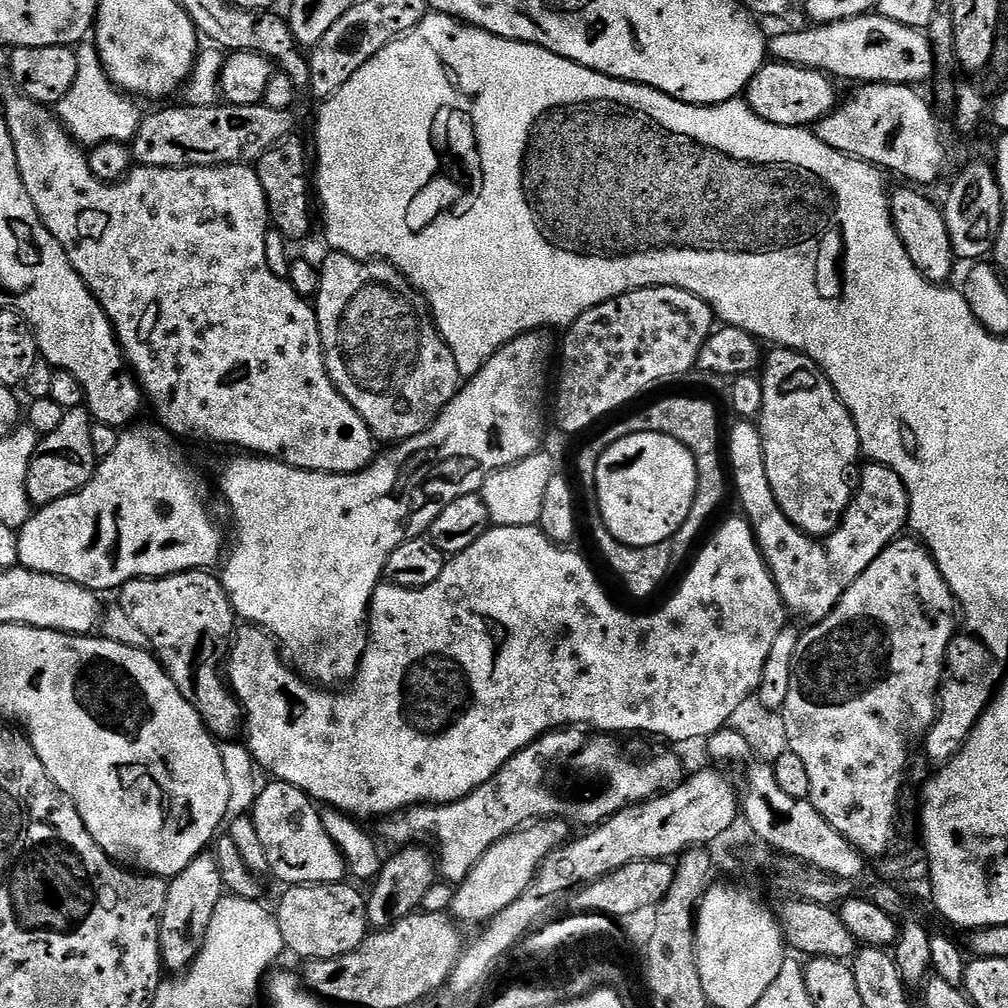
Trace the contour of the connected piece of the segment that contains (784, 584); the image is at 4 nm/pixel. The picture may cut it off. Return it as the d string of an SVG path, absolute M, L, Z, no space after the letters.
M740 418L735 422L737 424L726 432L726 464L730 469L731 487L732 484L736 487L736 496L740 499L741 510L744 511L741 512L743 519L747 520L752 528L756 545L760 547L760 554L776 583L776 590L785 609L791 615L793 612L800 620L808 620L809 625L822 622L830 614L830 610L838 606L842 594L850 590L858 574L862 574L862 570L866 570L866 566L870 566L870 562L874 562L874 558L878 558L878 554L882 554L882 550L886 550L886 546L903 533L900 532L903 528L909 527L906 486L902 478L894 474L894 470L881 464L865 463L859 469L858 483L855 485L852 501L848 503L844 517L840 519L840 525L826 537L807 536L801 528L792 525L790 518L786 518L786 514L782 514L774 498L774 490L770 490L770 478L766 478L766 462L759 427L751 419Z

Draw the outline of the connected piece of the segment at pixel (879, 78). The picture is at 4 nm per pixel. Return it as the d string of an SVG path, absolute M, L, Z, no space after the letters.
M879 14L808 26L805 32L780 32L773 40L771 37L770 56L782 64L812 68L837 81L856 80L860 84L920 86L923 80L931 81L934 76L932 47L927 35L919 28L902 26Z

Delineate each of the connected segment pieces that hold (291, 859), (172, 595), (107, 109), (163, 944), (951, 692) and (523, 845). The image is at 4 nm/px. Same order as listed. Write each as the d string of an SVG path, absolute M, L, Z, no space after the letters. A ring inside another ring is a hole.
M272 780L257 791L250 818L258 830L262 850L266 850L268 872L276 875L281 885L338 884L345 879L344 859L338 846L330 842L320 814L312 797L281 780Z
M201 570L131 580L119 589L118 606L126 618L146 634L152 655L160 661L174 686L178 686L182 698L194 705L195 715L202 718L213 737L220 742L232 742L239 737L236 736L239 732L241 735L242 713L222 675L222 664L216 661L216 655L220 652L220 643L233 635L238 617L228 601L221 577L212 575L216 574Z
M81 43L75 49L75 54L78 58L78 78L74 78L74 86L70 86L66 98L59 102L60 123L81 146L101 144L107 140L131 141L138 132L142 119L142 112L136 109L137 101L131 95L121 92L109 80L104 67L100 65L100 56L91 43Z
M211 851L201 852L186 870L168 880L166 906L160 919L160 962L169 973L180 974L192 965L192 959L198 954L206 938L206 926L210 926L210 917L214 906L225 895L222 874L218 871L218 862Z
M957 634L952 637L944 659L944 678L940 681L940 694L936 721L923 737L924 752L936 766L949 764L970 738L980 715L988 709L997 691L994 657L975 634Z
M545 818L494 842L494 846L490 846L490 850L482 854L480 861L472 867L470 874L466 874L462 883L455 885L452 893L451 915L464 926L487 925L488 921L493 920L502 910L506 910L510 902L514 902L528 889L544 859L569 839L568 831L570 828L565 821Z

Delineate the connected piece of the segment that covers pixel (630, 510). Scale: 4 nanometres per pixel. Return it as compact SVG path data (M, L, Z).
M635 432L633 436L621 436L616 439L614 446L600 455L596 463L594 495L600 503L598 514L604 519L606 530L610 530L610 534L614 534L614 538L626 546L641 548L666 544L675 536L682 522L686 522L694 502L697 482L696 463L682 442L657 432Z

